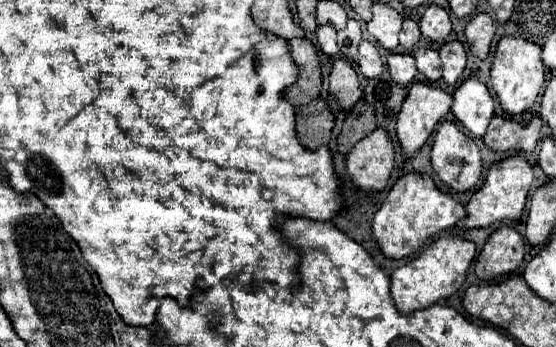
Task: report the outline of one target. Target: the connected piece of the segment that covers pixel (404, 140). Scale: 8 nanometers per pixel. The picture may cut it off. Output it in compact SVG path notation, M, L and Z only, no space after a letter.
M415 81L397 117L397 139L403 153L411 157L435 131L435 125L449 113L451 95L437 85Z

